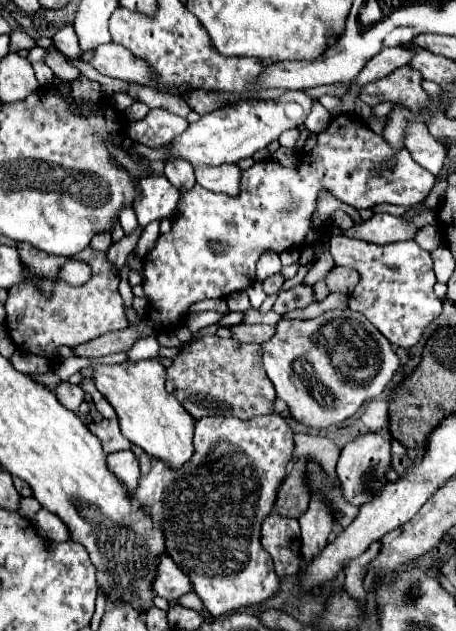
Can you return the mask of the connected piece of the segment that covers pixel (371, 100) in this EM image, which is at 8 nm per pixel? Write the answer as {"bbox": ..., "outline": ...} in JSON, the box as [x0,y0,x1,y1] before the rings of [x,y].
{"bbox":[359,65,429,111],"outline":[[[405,65],[395,69],[387,77],[363,87],[359,93],[359,99],[371,107],[385,101],[391,101],[391,103],[397,101],[417,111],[429,105],[429,95],[421,89],[421,81],[423,81],[421,73]]]}

